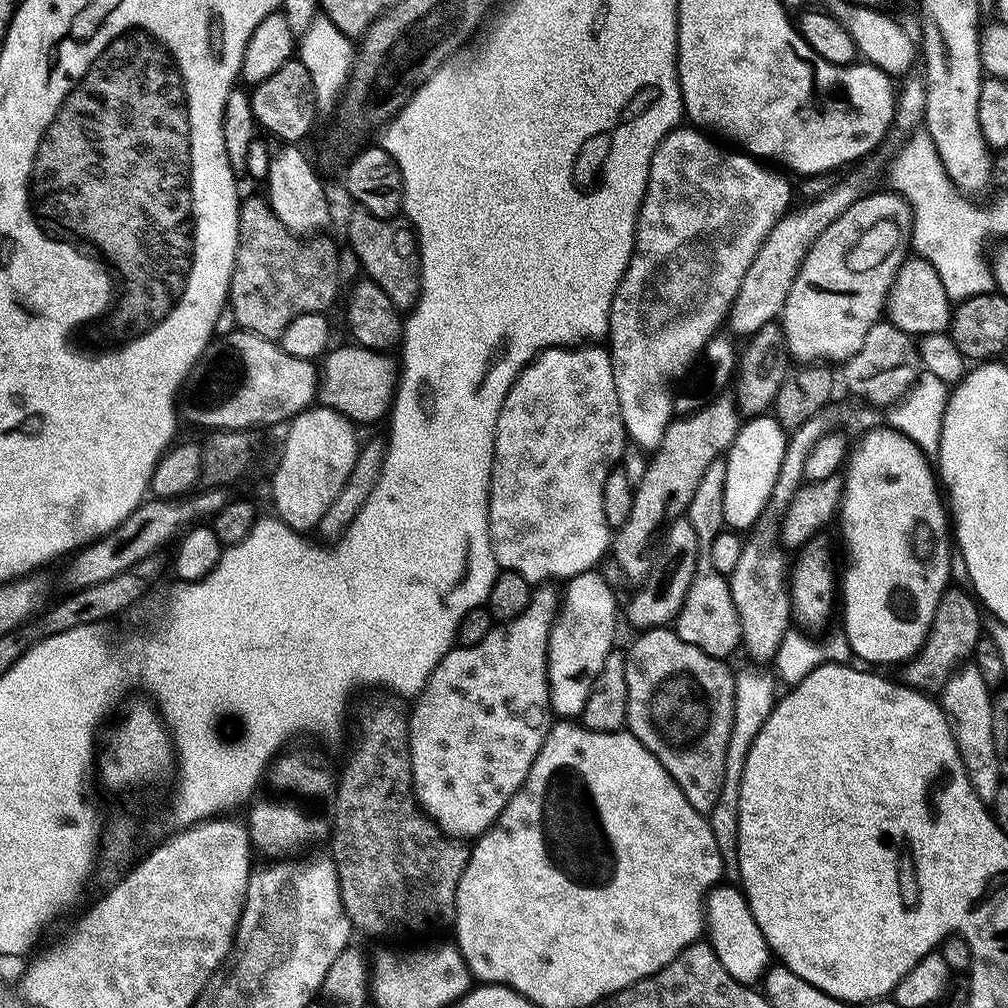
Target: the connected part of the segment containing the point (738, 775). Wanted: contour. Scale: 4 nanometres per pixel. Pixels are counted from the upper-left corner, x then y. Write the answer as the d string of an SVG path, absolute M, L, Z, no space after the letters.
M748 666L735 673L736 689L734 690L734 722L730 742L726 746L726 770L722 778L722 794L718 794L718 802L714 802L714 810L708 816L708 825L714 830L714 842L718 842L720 856L724 859L724 871L728 874L739 873L738 862L738 810L742 794L742 774L746 770L746 754L750 754L750 746L754 738L758 738L758 730L770 718L772 707L778 699L778 680L771 671L763 672L763 667Z

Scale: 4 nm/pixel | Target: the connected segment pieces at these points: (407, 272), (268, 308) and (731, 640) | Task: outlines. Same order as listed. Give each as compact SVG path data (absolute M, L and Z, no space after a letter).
M362 207L355 211L348 216L346 240L360 259L361 269L389 295L396 307L411 309L420 297L420 245L412 225L404 218L383 220Z
M245 195L240 202L240 221L238 222L238 246L236 261L232 267L232 277L228 283L228 304L230 316L237 320L245 332L259 336L278 338L284 327L294 318L311 312L327 313L328 307L342 292L338 282L338 244L327 240L327 235L316 234L311 238L301 238L286 230L286 226L272 212L272 206L263 195Z
M706 554L698 558L694 582L686 590L686 602L682 602L682 610L676 615L674 630L682 642L690 642L690 646L698 646L698 650L711 656L728 658L735 648L741 647L740 619L738 610L734 610L734 598L730 598L728 578L714 570Z

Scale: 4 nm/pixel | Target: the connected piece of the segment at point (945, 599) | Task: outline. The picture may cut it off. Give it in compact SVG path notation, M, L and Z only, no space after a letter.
M967 587L945 588L938 602L938 610L934 614L934 622L926 642L919 652L899 669L899 672L901 671L899 679L909 688L916 688L919 692L932 694L943 689L952 673L975 653L976 643L982 639L980 612L982 613L982 605L979 599Z

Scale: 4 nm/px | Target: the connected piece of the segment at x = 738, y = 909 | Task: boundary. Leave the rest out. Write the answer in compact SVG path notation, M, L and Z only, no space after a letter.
M724 887L713 888L704 902L706 940L712 945L714 954L718 954L718 962L726 966L726 974L730 974L730 978L738 982L752 986L770 967L770 949L758 922L754 922L754 914L743 891L739 887Z

